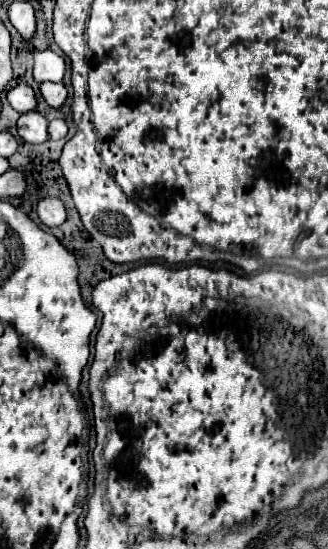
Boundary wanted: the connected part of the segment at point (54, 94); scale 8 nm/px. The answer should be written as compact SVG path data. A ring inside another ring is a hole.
M42 82L40 92L42 92L42 98L52 108L60 108L64 104L64 100L66 100L66 88L64 88L62 82Z

